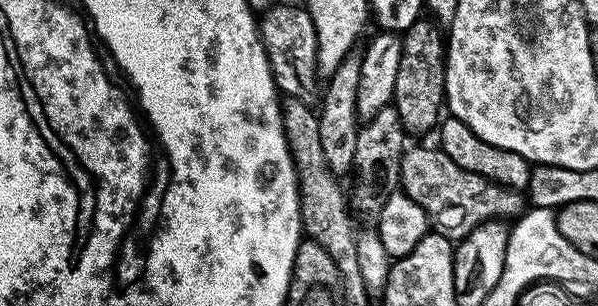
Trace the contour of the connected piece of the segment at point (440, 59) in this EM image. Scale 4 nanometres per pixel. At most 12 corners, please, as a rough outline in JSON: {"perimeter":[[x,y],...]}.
{"perimeter":[[439,24],[401,32],[392,106],[407,136],[439,126],[446,48]]}

